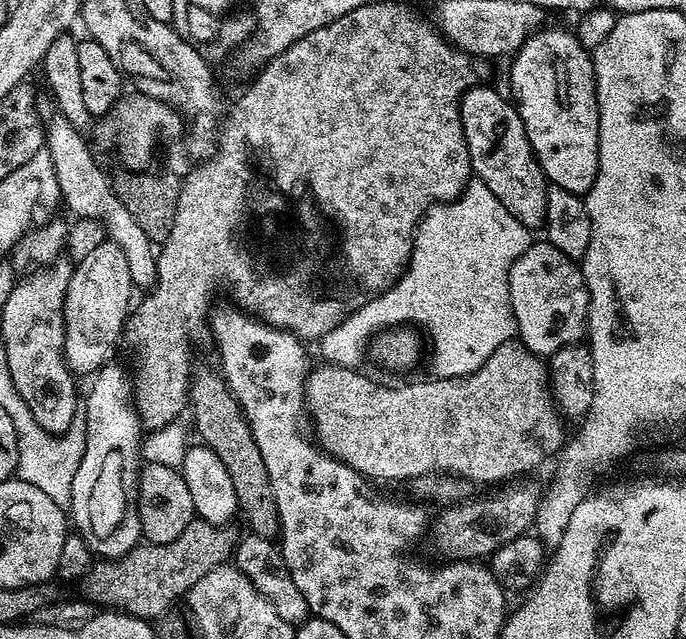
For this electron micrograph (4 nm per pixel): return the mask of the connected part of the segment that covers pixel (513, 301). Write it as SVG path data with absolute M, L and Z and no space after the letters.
M550 243L532 244L529 248L527 245L514 266L510 266L510 306L516 319L515 335L535 356L550 358L558 350L577 343L585 335L588 319L588 287L581 265Z

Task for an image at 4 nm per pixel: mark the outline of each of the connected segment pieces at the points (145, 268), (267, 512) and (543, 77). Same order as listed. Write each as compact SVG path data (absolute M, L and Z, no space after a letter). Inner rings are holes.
M53 111L51 115L52 117L49 120L47 117L44 124L44 142L54 162L54 174L58 178L63 207L65 209L68 207L73 212L71 214L73 217L93 216L95 220L101 220L107 239L113 240L122 250L122 254L126 254L126 263L130 265L133 285L137 289L151 289L156 282L156 252L153 241L146 234L146 230L142 230L142 226L134 222L130 210L122 206L112 188L109 173L106 174L100 169L100 164L92 157L87 142L80 137L83 136L81 129L73 126L61 112Z
M193 367L192 380L188 383L188 403L192 420L196 423L196 432L200 435L199 443L212 448L214 454L218 454L218 458L226 466L226 471L234 484L239 515L244 515L250 532L275 541L280 535L280 519L276 499L270 487L270 478L266 474L266 462L262 462L258 442L254 442L254 434L239 402L228 389L228 383L224 381L223 375L215 367L212 368Z
M545 26L538 32L533 32L529 36L527 42L514 53L511 57L512 69L508 72L508 84L512 87L510 91L511 99L514 101L518 114L522 118L522 126L526 126L526 138L530 138L530 146L536 155L536 161L542 166L544 176L549 185L561 188L562 190L570 190L574 195L581 198L588 195L590 186L594 186L594 178L598 174L598 102L596 101L596 75L594 74L594 66L592 65L592 57L589 49L583 48L578 42L575 31L564 28L551 28Z

